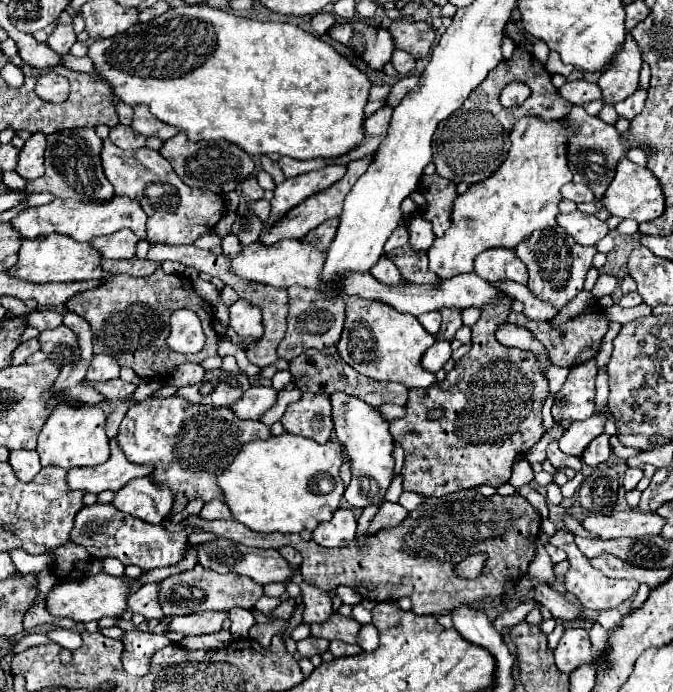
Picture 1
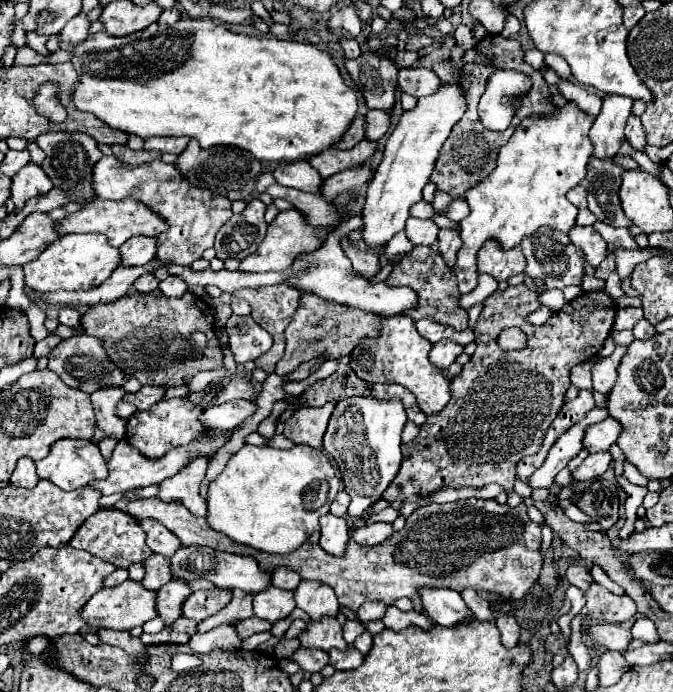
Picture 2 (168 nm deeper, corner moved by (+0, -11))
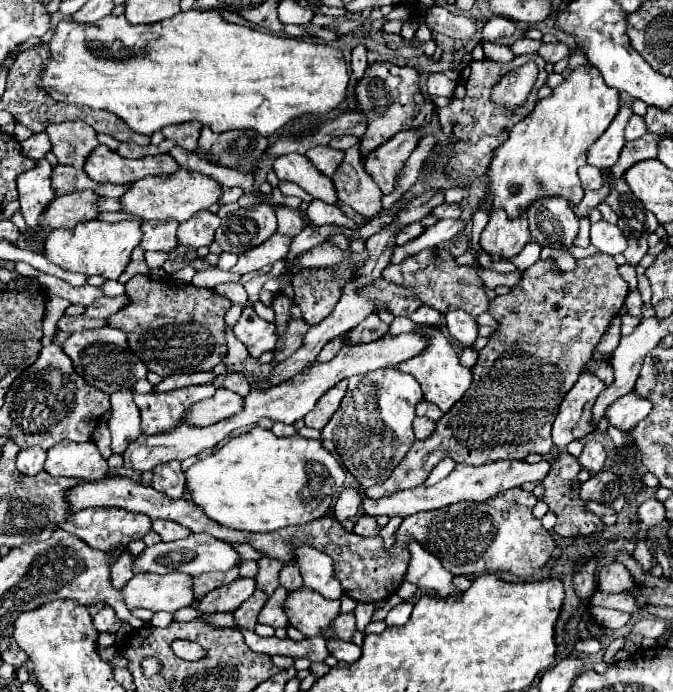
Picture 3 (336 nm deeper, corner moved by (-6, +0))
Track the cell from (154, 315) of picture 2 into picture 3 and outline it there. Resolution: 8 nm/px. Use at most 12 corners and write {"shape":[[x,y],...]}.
{"shape":[[133,276],[107,318],[159,374],[209,372],[227,354],[231,302]]}

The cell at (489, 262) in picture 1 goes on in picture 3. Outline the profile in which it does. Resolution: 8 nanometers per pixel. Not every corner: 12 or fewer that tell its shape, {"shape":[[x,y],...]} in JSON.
{"shape":[[491,212],[479,244],[485,252],[511,260],[529,236],[525,214],[507,220]]}

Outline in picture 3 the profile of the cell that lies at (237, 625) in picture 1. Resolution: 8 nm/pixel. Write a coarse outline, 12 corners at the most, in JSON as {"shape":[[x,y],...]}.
{"shape":[[279,586],[259,612],[259,624],[289,626],[283,612],[287,590]]}

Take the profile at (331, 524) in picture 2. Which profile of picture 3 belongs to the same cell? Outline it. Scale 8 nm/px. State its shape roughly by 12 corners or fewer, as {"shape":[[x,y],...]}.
{"shape":[[343,490],[335,504],[335,520],[345,522],[359,510],[357,490]]}

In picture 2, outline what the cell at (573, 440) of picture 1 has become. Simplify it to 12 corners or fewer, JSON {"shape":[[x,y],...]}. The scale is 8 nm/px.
{"shape":[[607,417],[587,427],[585,449],[609,451],[623,427]]}

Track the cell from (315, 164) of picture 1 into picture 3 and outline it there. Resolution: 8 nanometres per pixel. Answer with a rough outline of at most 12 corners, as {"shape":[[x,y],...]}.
{"shape":[[301,154],[279,156],[279,180],[299,184],[313,198],[337,204],[329,176]]}

